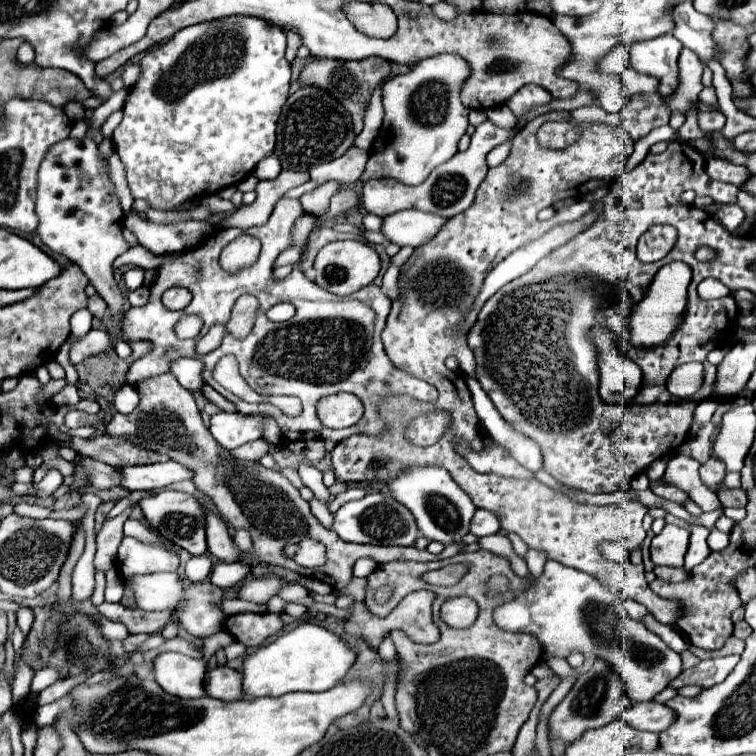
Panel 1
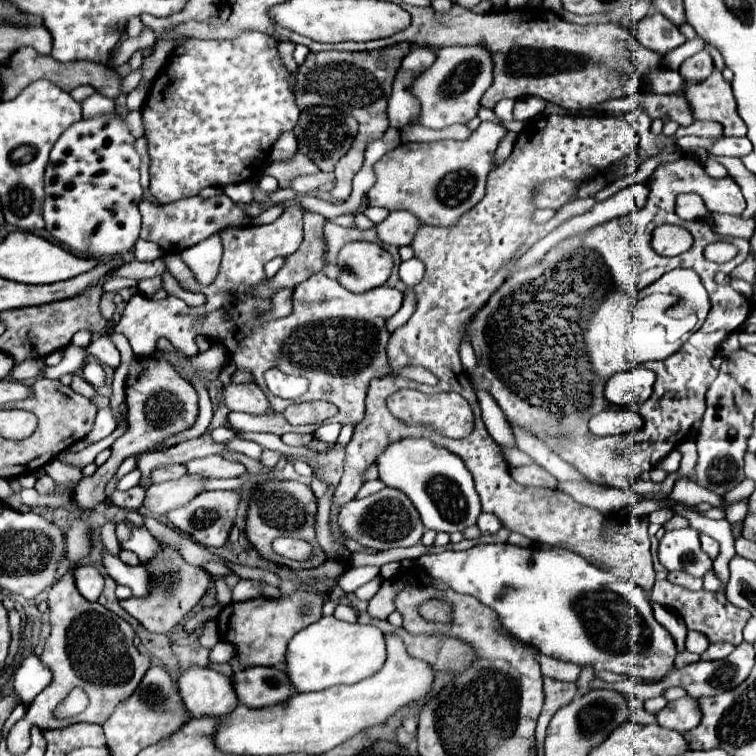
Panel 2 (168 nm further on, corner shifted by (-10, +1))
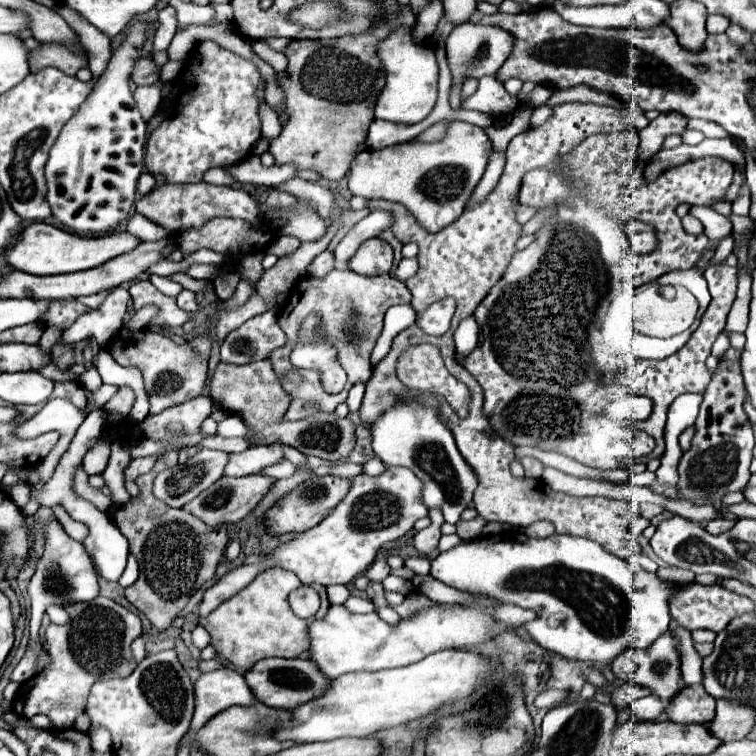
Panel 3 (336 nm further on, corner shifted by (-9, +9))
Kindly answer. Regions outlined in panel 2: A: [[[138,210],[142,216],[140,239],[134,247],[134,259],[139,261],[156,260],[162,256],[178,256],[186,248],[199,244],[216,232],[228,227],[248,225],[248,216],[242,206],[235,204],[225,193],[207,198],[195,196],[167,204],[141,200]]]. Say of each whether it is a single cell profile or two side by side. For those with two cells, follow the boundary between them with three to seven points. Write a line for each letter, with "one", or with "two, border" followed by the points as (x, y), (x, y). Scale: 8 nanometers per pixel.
A: two, border (140, 239), (153, 241), (164, 255)

